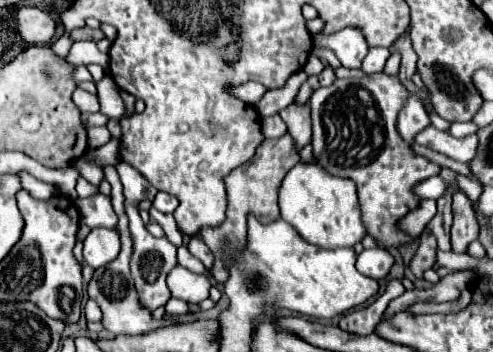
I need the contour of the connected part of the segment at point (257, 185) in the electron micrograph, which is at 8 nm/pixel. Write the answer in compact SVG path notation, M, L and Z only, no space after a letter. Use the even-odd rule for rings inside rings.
M283 134L281 138L275 138L275 140L263 140L259 144L255 156L247 164L231 170L231 174L225 178L227 198L229 198L227 220L217 228L203 228L201 230L201 238L211 248L213 254L215 254L215 250L219 250L219 242L223 242L223 234L231 234L231 238L243 238L247 214L255 214L263 224L279 218L277 190L281 186L283 174L287 174L287 170L291 170L291 166L295 166L297 162L299 162L299 152L293 146L291 134Z

